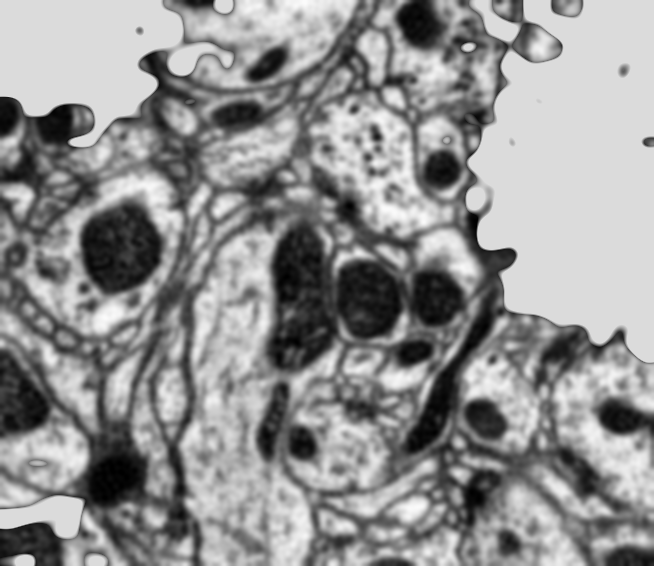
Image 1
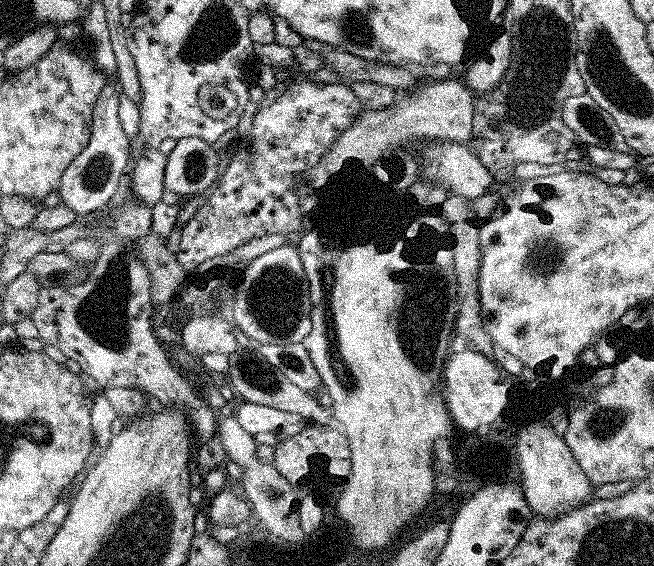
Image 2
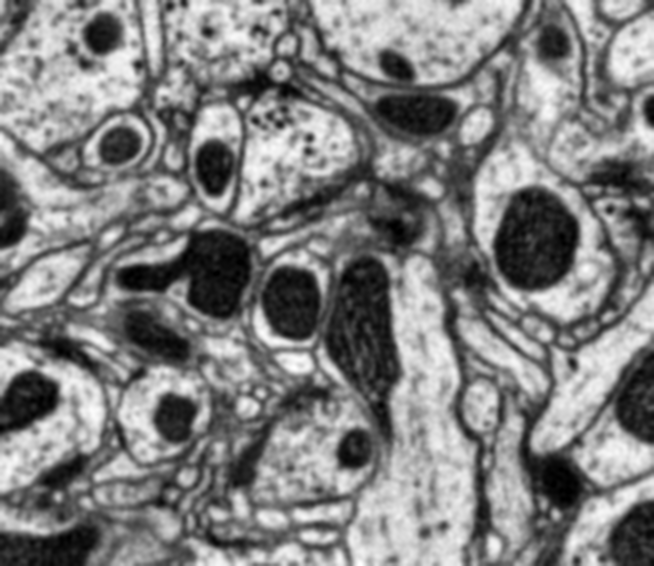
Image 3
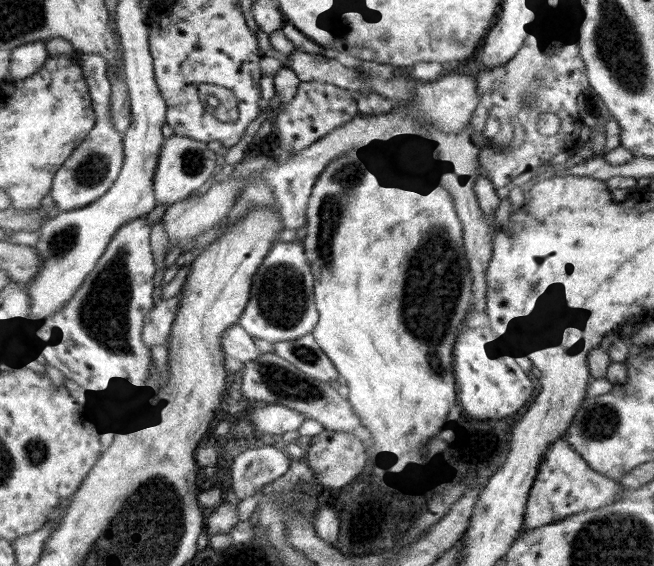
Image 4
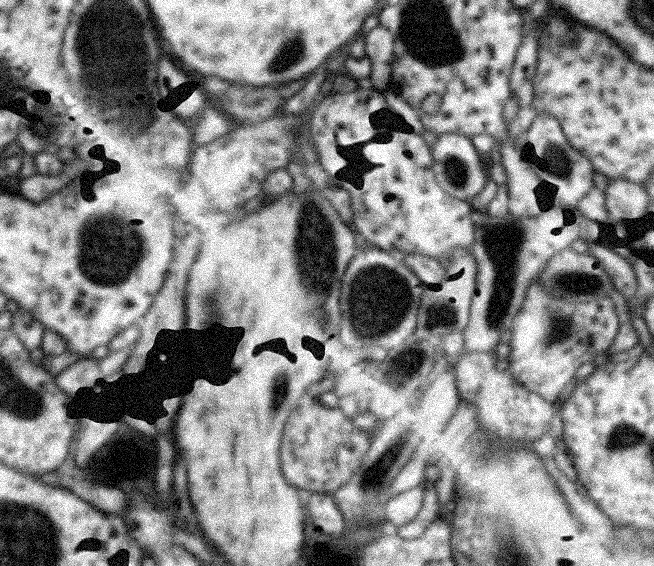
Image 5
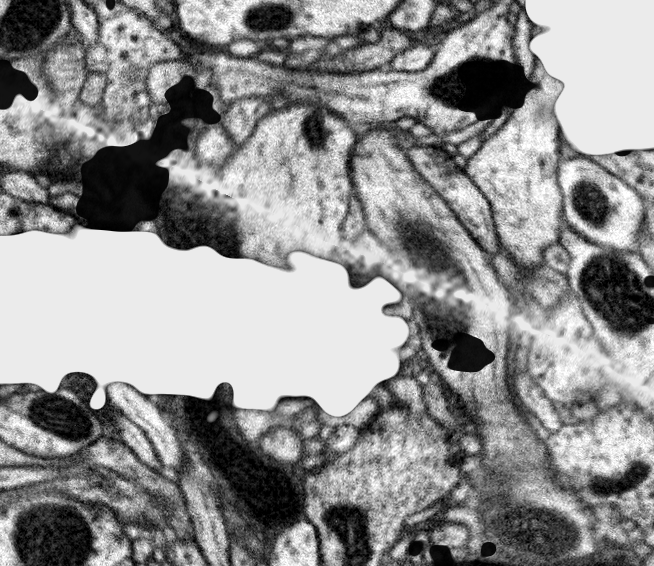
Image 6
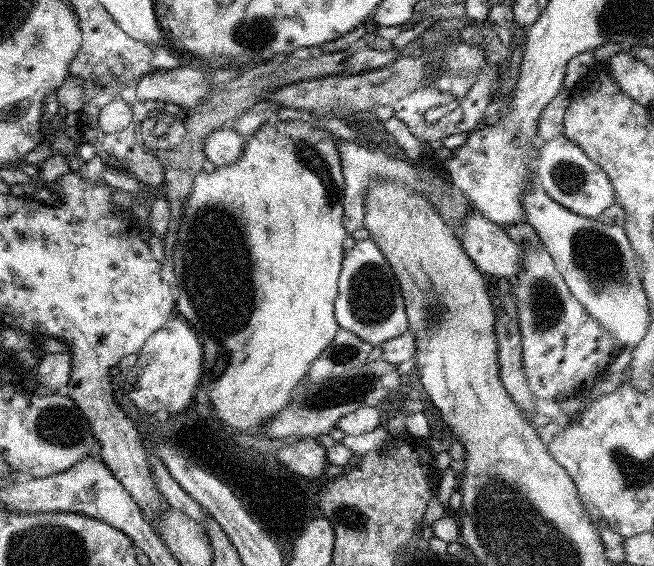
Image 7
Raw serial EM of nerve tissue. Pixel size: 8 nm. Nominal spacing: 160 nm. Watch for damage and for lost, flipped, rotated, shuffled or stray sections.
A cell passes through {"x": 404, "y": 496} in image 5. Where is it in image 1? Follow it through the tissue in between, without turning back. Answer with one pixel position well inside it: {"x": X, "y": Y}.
{"x": 408, "y": 511}

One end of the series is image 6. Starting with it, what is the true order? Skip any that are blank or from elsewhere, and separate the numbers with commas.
6, 7, 4, 2, 5, 1, 3

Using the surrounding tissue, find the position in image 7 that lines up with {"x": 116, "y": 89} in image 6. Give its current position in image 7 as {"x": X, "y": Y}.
{"x": 101, "y": 83}

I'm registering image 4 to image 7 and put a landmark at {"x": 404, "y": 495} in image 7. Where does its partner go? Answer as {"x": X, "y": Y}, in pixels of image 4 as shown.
{"x": 249, "y": 495}

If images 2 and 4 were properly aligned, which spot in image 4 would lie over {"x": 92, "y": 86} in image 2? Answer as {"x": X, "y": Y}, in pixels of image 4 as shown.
{"x": 96, "y": 81}

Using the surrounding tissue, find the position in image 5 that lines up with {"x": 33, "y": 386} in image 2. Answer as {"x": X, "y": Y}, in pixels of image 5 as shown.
{"x": 627, "y": 403}

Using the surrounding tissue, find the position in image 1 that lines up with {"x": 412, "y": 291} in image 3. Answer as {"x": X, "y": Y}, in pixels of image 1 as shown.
{"x": 241, "y": 280}

